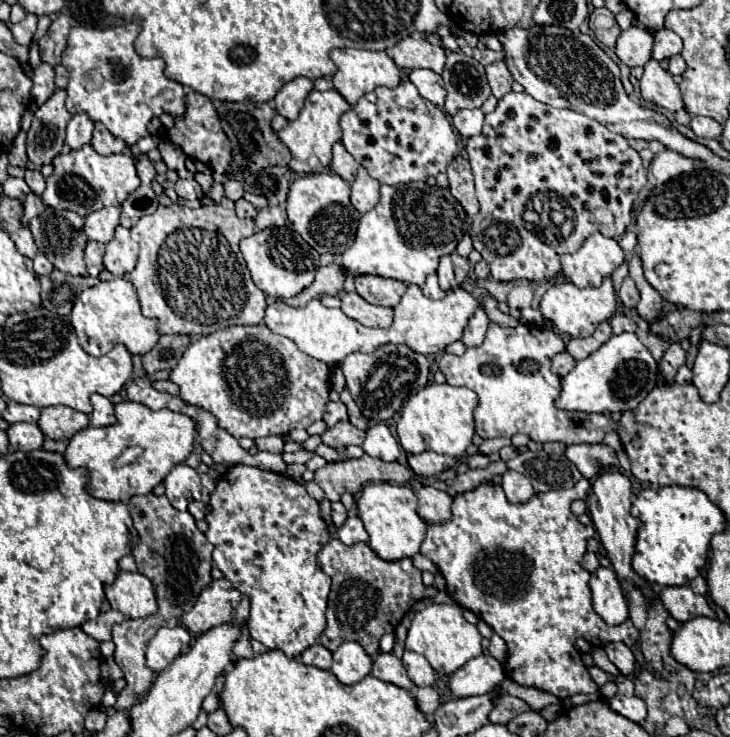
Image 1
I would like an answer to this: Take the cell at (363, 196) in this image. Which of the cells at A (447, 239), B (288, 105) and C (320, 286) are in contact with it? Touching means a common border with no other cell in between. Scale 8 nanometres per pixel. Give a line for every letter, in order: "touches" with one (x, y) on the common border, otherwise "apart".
A: touches (376, 203)
B: apart
C: apart

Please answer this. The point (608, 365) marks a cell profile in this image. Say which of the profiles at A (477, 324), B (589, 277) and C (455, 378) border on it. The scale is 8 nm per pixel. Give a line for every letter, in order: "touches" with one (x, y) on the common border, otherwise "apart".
A: apart
B: apart
C: touches (574, 411)

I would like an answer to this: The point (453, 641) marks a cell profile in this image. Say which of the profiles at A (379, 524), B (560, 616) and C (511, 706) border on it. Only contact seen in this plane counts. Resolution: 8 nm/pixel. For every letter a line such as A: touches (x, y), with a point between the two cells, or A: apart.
A: apart
B: touches (459, 606)
C: apart

